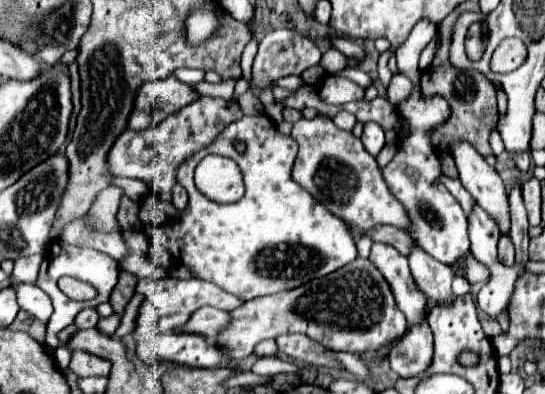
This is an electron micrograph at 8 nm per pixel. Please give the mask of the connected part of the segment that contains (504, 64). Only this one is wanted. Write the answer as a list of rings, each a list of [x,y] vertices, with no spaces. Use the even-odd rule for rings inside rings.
[[[504,39],[492,55],[494,73],[510,73],[524,63],[524,43],[520,39]]]

